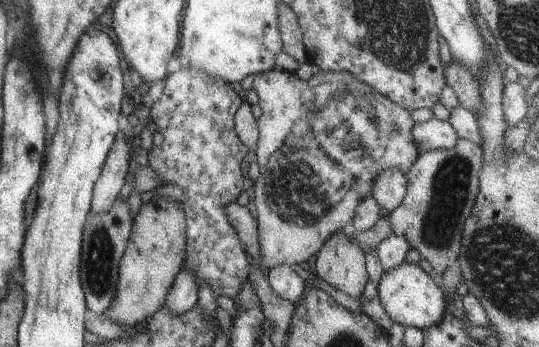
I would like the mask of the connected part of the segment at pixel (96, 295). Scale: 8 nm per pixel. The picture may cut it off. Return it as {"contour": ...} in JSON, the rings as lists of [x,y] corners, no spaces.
{"contour":[[[118,197],[112,202],[108,211],[100,212],[99,214],[90,213],[88,215],[88,222],[84,222],[79,263],[79,280],[85,297],[85,307],[90,309],[90,311],[94,311],[94,313],[104,313],[115,298],[119,276],[119,259],[122,257],[124,246],[130,235],[132,222],[133,217],[130,216],[128,203]]]}

